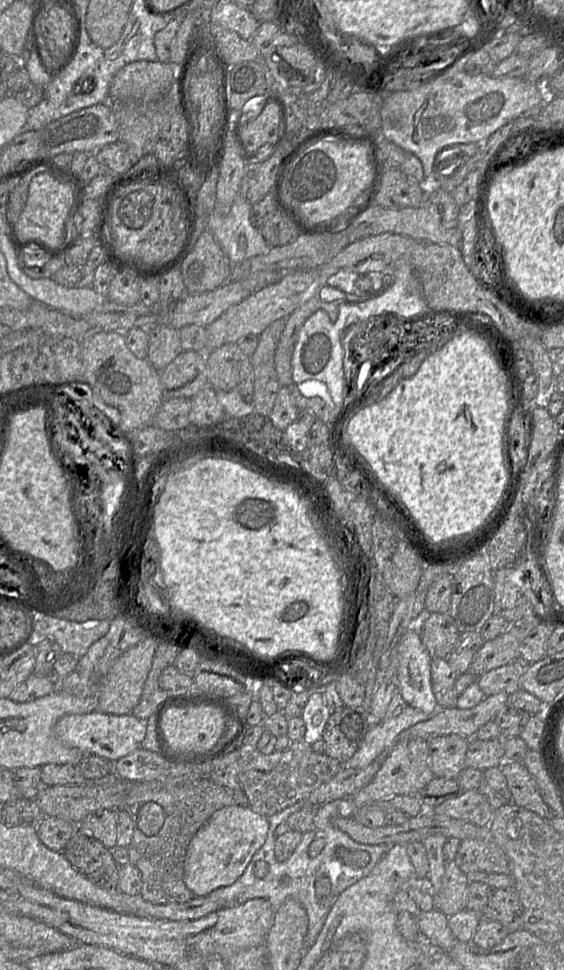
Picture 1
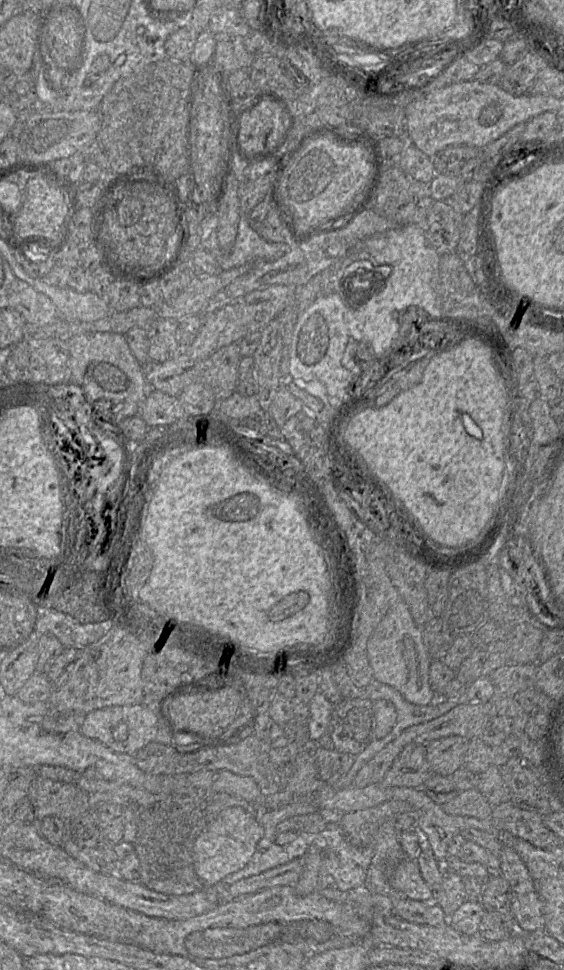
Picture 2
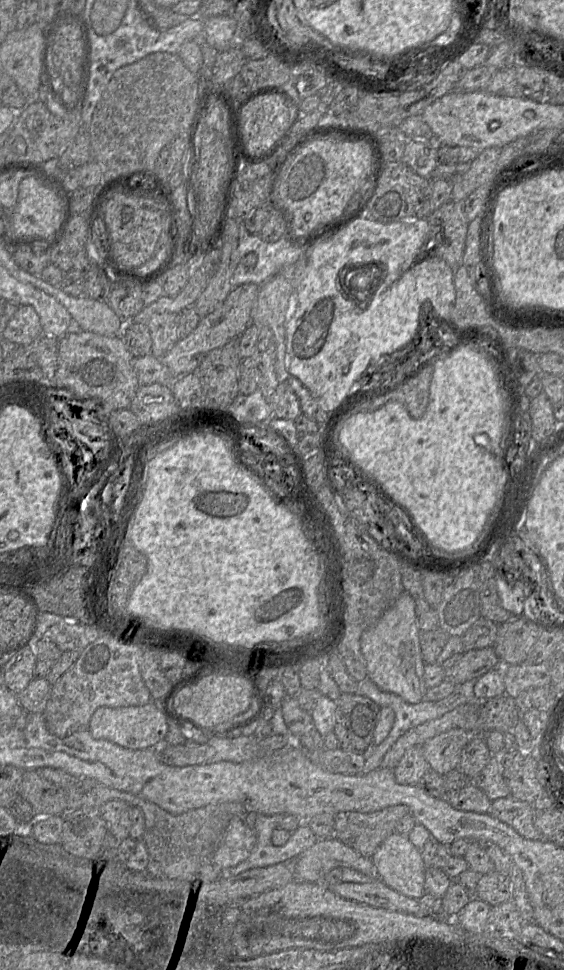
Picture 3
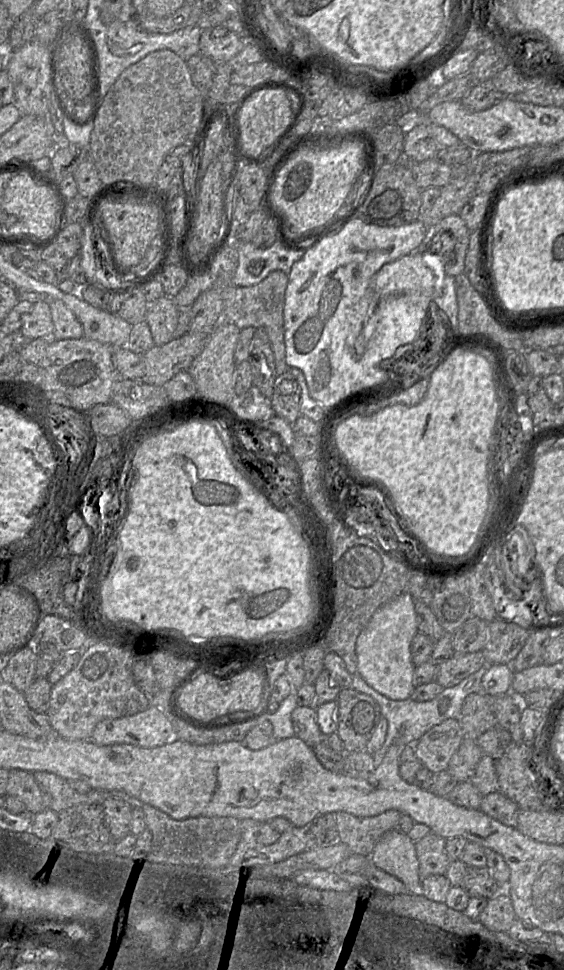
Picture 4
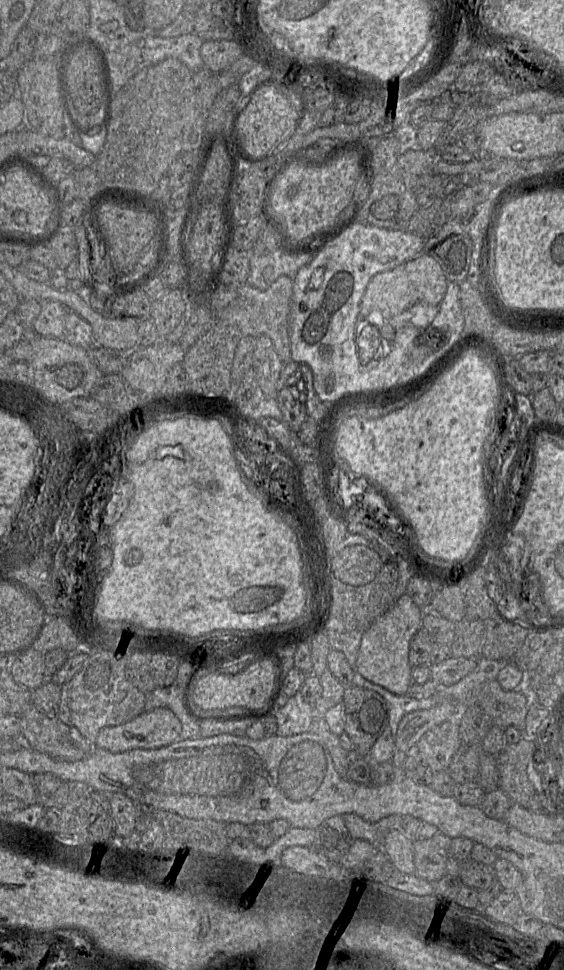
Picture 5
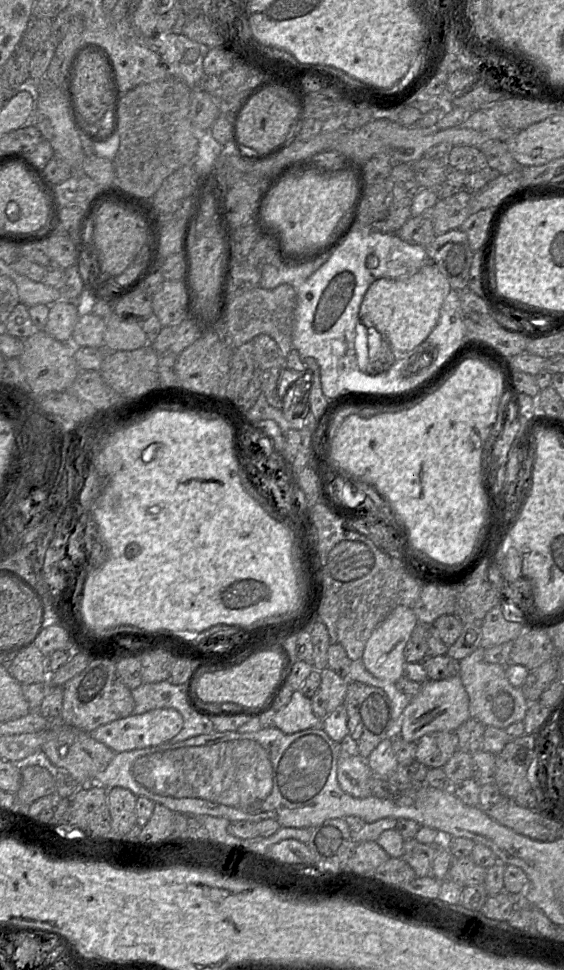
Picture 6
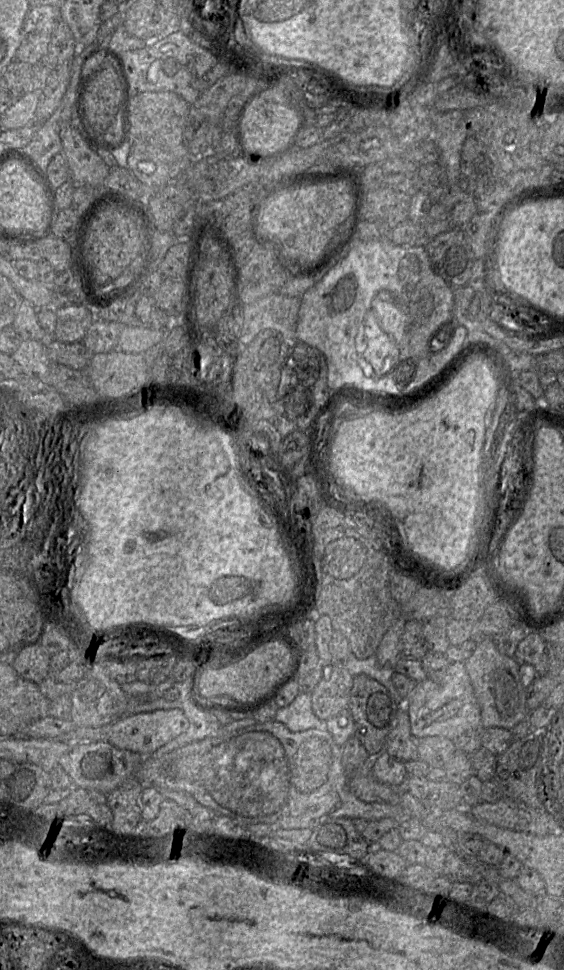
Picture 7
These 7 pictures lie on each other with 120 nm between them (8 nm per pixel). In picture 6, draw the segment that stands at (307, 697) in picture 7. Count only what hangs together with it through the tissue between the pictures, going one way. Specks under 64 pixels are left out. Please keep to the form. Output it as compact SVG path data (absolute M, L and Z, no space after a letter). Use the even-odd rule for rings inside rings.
M300 690L294 691L290 701L274 714L274 726L286 734L320 727L321 723L312 710L311 699Z

